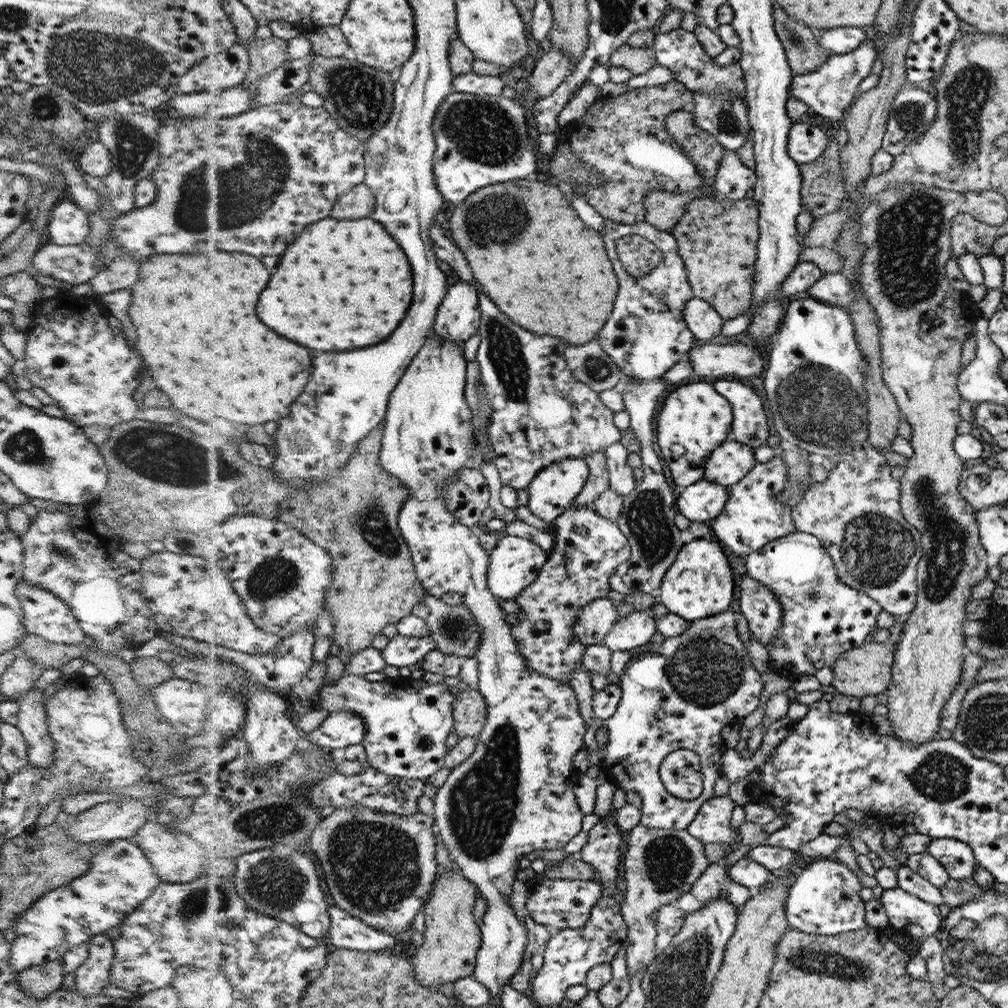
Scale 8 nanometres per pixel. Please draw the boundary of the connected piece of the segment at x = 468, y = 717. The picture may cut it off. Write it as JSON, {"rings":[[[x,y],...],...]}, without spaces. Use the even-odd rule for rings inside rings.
{"rings":[[[457,691],[455,704],[456,734],[458,737],[477,737],[487,719],[487,706],[480,691]]]}

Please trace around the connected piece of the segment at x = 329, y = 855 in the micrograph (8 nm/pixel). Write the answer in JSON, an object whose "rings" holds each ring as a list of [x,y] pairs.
{"rings":[[[366,806],[339,808],[316,828],[311,848],[318,856],[327,877],[327,889],[334,904],[344,907],[373,928],[384,929],[403,938],[412,931],[416,916],[432,898],[436,882],[440,880],[438,838],[434,815],[418,812],[415,816],[376,812]]]}

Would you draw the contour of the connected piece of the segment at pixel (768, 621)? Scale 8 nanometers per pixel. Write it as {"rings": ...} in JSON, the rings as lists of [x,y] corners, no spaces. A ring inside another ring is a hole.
{"rings":[[[748,574],[740,582],[738,602],[752,635],[768,648],[782,625],[783,603],[774,592]]]}

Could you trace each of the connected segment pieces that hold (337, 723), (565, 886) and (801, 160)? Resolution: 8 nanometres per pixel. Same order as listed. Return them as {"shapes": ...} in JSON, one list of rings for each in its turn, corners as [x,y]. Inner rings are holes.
{"shapes":[[[[356,711],[332,713],[318,730],[310,732],[306,739],[322,747],[348,748],[352,744],[363,744],[368,734],[368,725]]],[[[548,879],[540,881],[540,885],[532,887],[526,899],[526,908],[532,921],[542,924],[553,932],[559,930],[576,930],[583,928],[590,919],[591,908],[604,895],[601,883],[592,880]]],[[[796,122],[788,134],[788,154],[800,165],[816,161],[827,150],[828,134],[824,127]]]]}

